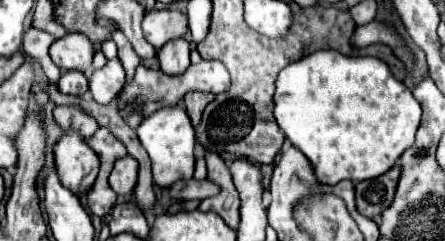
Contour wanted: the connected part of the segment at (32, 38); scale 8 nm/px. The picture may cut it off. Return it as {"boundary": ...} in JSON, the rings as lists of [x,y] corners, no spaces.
{"boundary":[[[30,27],[26,33],[24,33],[24,53],[30,55],[32,59],[36,59],[44,73],[48,75],[48,79],[52,83],[56,83],[60,79],[60,69],[52,63],[52,59],[48,57],[48,47],[54,43],[54,37],[46,31],[40,31],[40,29],[34,29]]]}

